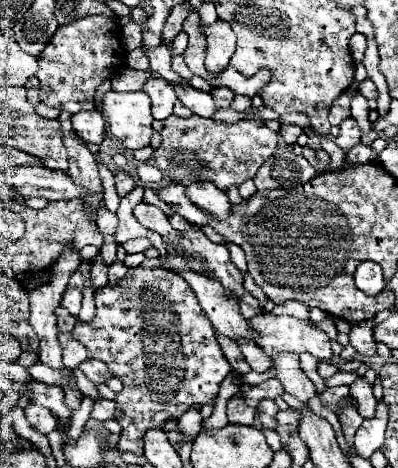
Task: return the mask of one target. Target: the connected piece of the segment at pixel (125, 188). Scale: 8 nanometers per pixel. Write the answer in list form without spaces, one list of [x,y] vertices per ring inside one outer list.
[[[117,172],[117,174],[115,174],[115,188],[117,188],[119,198],[127,196],[135,186],[137,186],[137,184],[135,184],[135,180],[133,180],[133,176],[131,176],[129,172]]]

